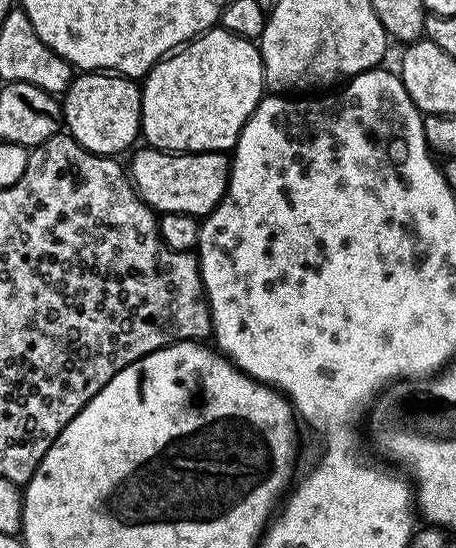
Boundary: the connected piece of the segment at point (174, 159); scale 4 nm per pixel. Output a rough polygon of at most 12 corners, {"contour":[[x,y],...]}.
{"contour":[[141,146],[130,182],[157,213],[203,217],[222,201],[230,159]]}

